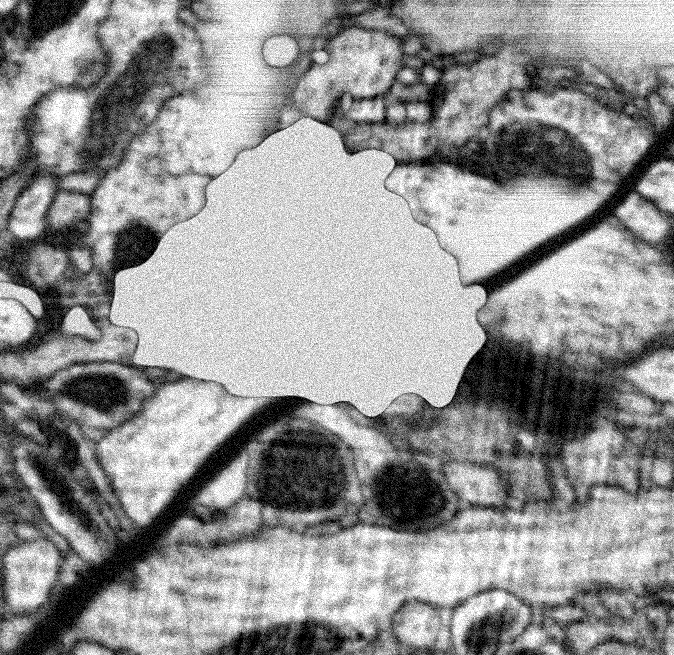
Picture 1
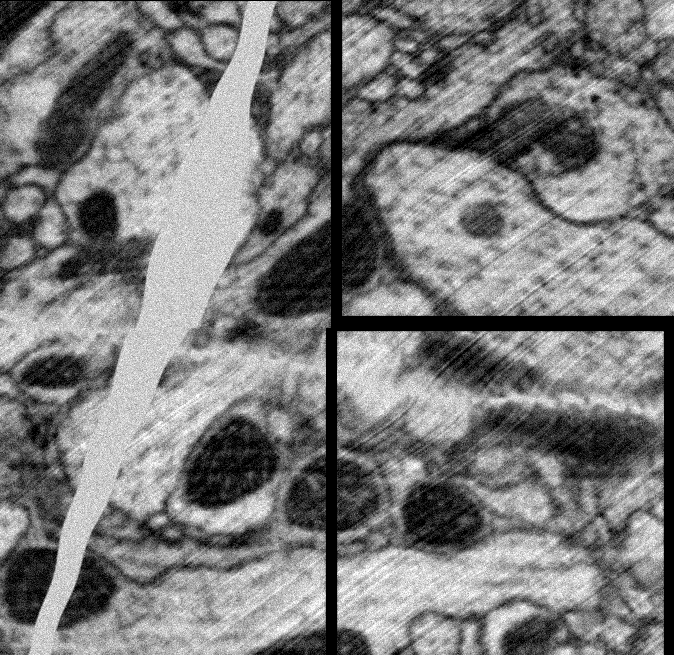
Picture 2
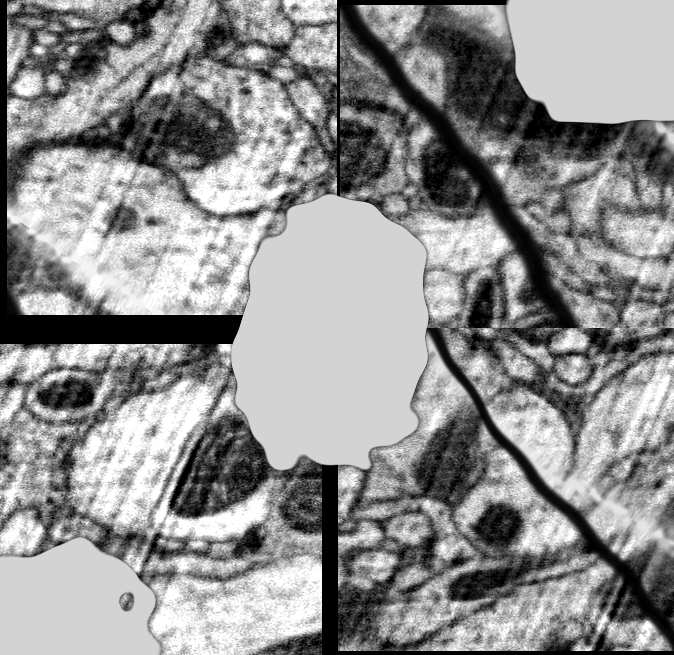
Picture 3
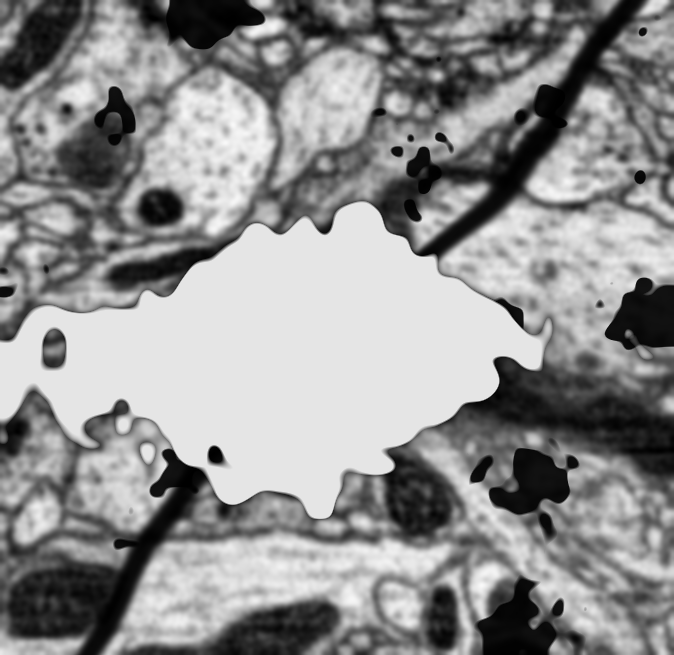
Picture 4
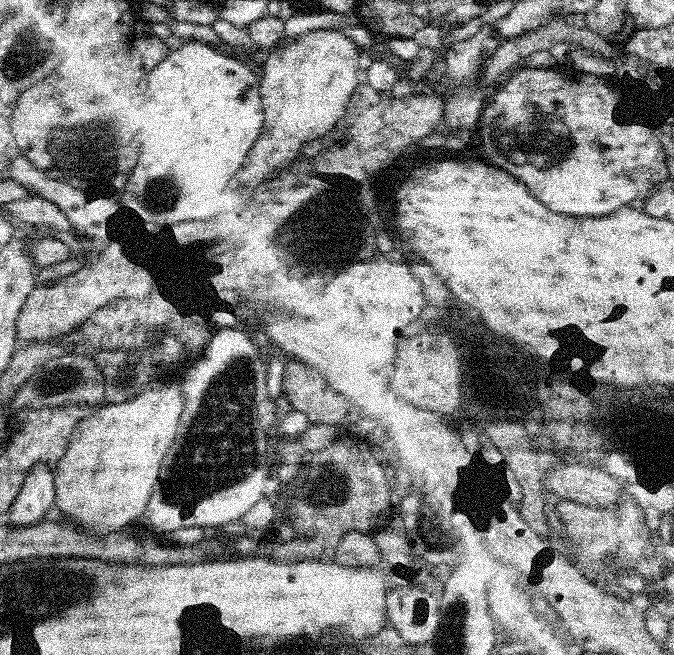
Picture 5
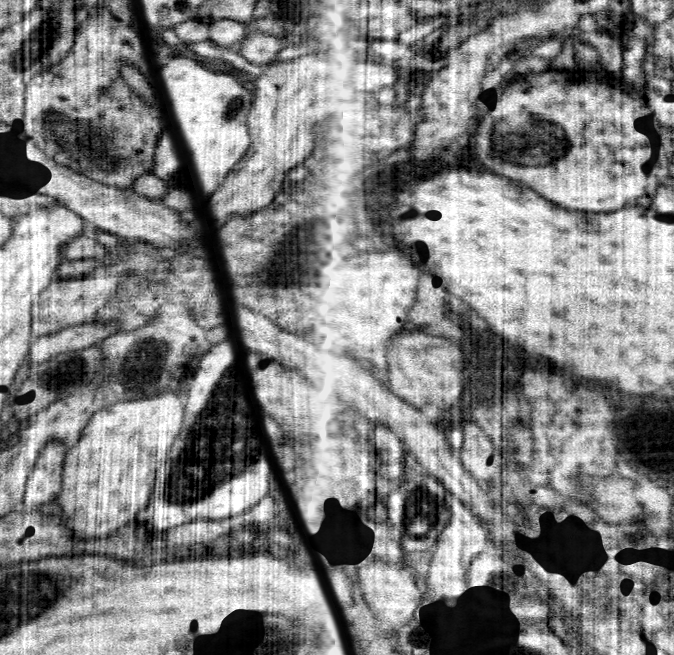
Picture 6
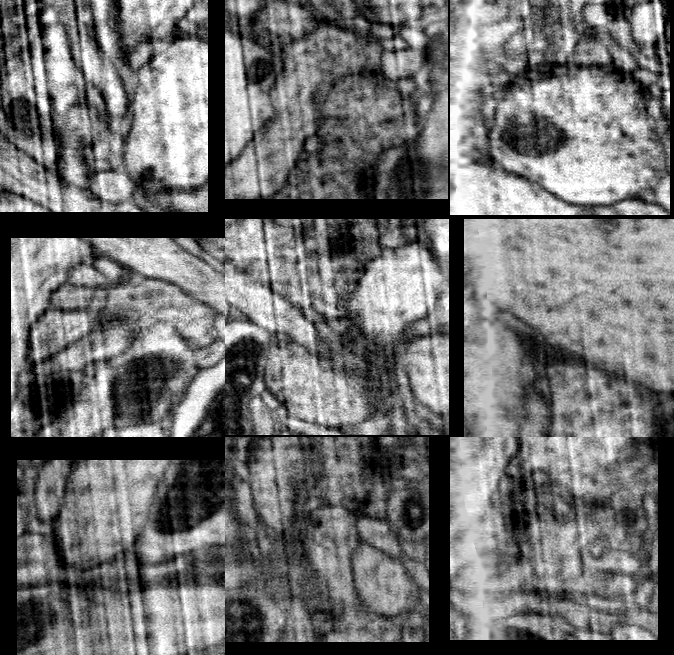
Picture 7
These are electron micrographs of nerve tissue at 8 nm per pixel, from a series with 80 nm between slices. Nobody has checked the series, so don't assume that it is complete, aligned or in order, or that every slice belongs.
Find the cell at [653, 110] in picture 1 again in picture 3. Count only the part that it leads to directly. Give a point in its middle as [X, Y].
[311, 103]

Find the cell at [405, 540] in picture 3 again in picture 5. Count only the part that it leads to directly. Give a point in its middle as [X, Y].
[38, 211]

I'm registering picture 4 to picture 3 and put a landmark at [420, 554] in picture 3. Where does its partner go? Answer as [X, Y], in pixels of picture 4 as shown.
[69, 246]

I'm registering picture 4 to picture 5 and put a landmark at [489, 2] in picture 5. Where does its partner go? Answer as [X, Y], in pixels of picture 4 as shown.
[514, 25]

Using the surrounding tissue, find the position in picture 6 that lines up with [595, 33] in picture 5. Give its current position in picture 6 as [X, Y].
[595, 34]

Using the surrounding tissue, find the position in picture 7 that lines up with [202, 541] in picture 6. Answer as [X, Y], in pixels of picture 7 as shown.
[206, 567]

